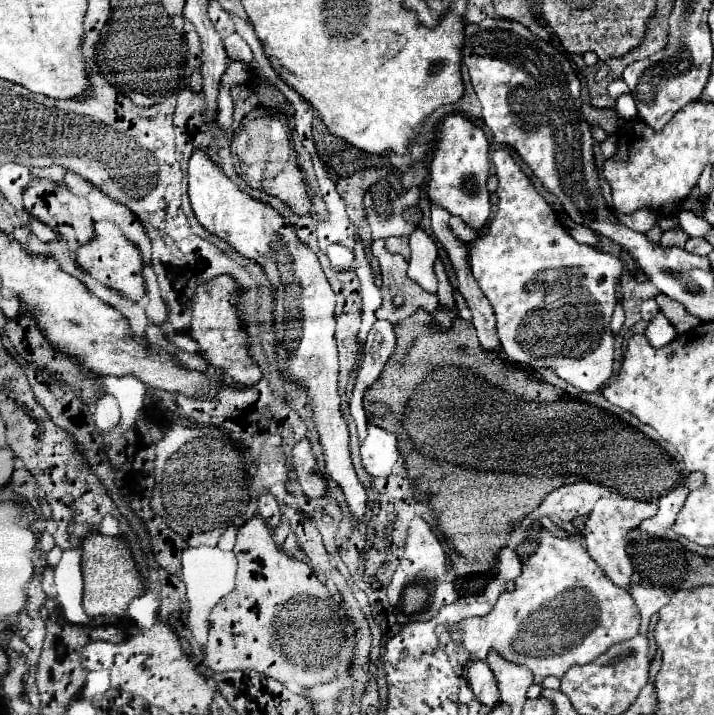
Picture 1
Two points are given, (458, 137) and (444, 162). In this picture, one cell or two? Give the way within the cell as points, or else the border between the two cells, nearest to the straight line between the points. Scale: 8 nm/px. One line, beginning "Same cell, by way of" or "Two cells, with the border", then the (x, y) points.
Same cell, by way of (457, 152)

